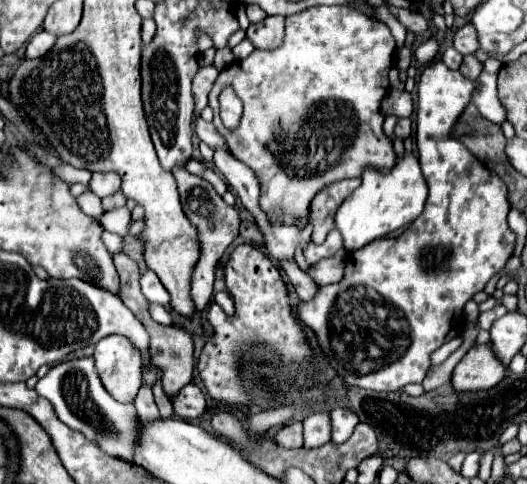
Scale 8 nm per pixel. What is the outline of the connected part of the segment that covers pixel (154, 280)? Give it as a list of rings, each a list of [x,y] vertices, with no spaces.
[[[146,271],[140,277],[140,287],[142,287],[142,293],[146,295],[148,301],[160,303],[164,307],[170,303],[170,295],[168,295],[168,291],[164,289],[164,285],[160,283],[160,279],[158,279],[158,275],[154,271]]]

